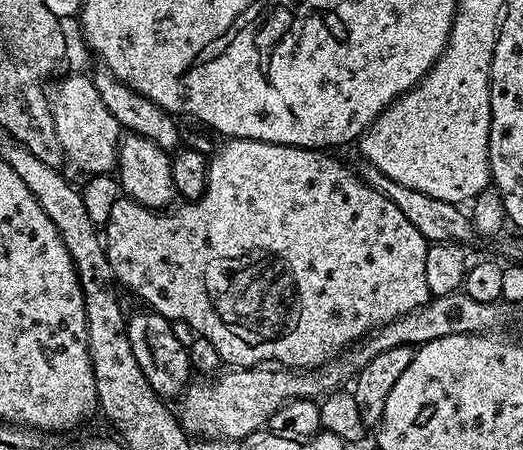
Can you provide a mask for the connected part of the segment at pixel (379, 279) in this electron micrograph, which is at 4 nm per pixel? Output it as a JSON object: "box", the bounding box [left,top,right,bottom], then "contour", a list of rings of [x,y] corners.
{"box":[102,137,430,369],"contour":[[[237,137],[235,139],[225,140],[223,144],[217,148],[216,152],[207,158],[204,191],[198,200],[180,203],[175,207],[157,211],[148,209],[144,205],[140,205],[131,199],[119,199],[114,203],[114,207],[111,208],[109,221],[102,229],[102,240],[108,255],[108,262],[112,268],[113,278],[115,278],[119,284],[121,281],[130,292],[137,293],[137,295],[148,304],[145,306],[150,307],[151,312],[161,313],[163,317],[167,317],[168,320],[173,323],[179,323],[180,320],[184,320],[185,323],[193,329],[193,334],[195,334],[196,337],[205,337],[210,343],[214,343],[214,351],[218,351],[221,362],[223,362],[225,366],[264,367],[269,363],[275,363],[277,366],[290,369],[314,369],[333,360],[337,355],[343,354],[345,350],[355,345],[357,341],[367,337],[373,329],[378,329],[381,325],[385,325],[394,319],[398,319],[402,315],[406,315],[406,311],[414,311],[418,306],[424,305],[430,300],[430,294],[426,287],[426,251],[428,250],[429,242],[425,241],[424,236],[414,228],[414,223],[410,223],[410,219],[406,219],[406,215],[402,215],[402,211],[398,211],[398,207],[392,200],[386,195],[379,193],[374,187],[370,187],[359,175],[353,172],[353,170],[351,173],[342,162],[335,161],[334,158],[327,157],[328,155],[327,152],[306,149],[299,145],[275,145],[269,141],[255,141],[249,137]]]}

